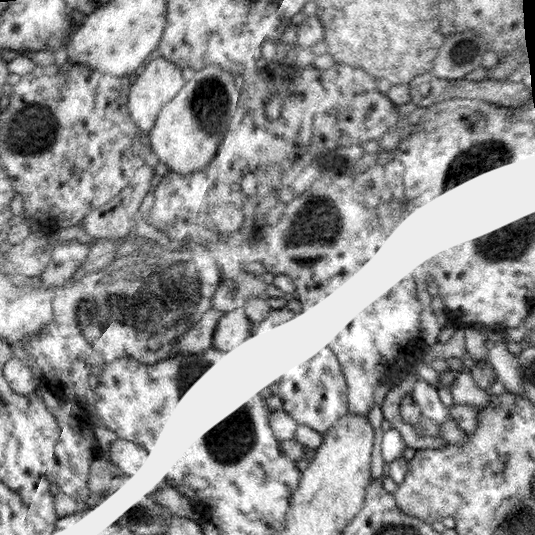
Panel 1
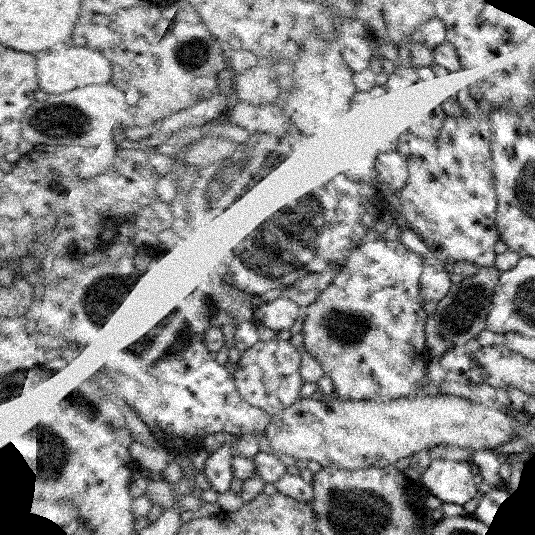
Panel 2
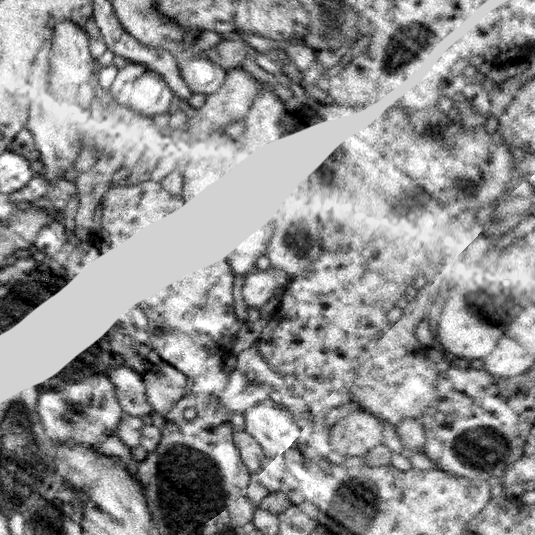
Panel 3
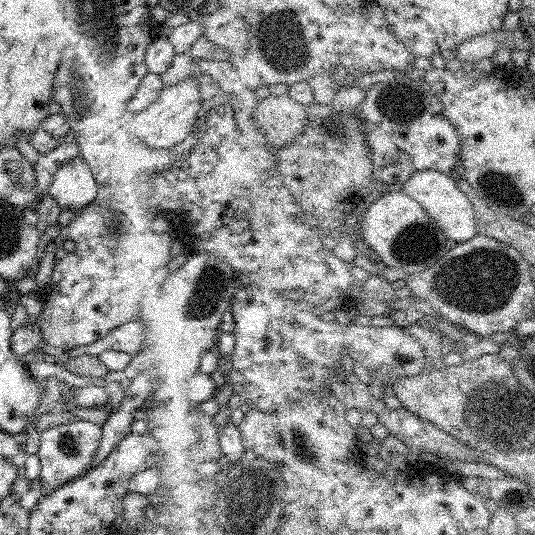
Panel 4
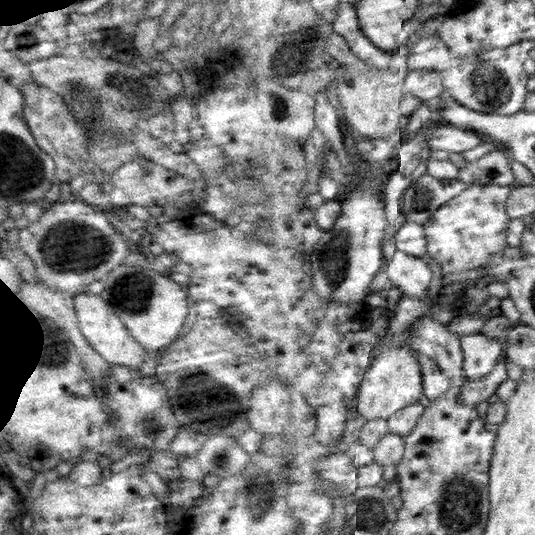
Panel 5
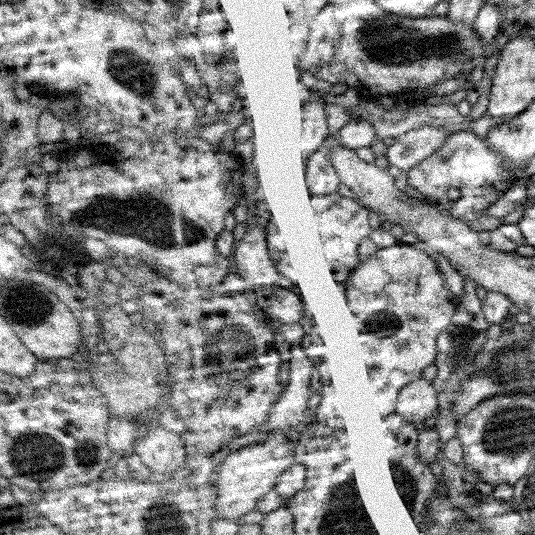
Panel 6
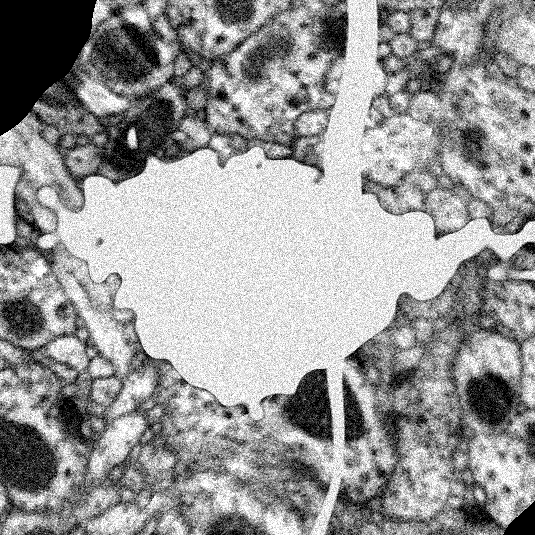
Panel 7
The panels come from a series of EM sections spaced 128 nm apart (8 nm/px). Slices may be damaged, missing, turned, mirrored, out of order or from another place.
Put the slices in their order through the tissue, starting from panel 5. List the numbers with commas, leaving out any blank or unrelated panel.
5, 4, 3, 6, 7, 2, 1

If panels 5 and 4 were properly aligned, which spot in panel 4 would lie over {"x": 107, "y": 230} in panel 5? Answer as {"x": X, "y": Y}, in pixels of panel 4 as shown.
{"x": 443, "y": 303}

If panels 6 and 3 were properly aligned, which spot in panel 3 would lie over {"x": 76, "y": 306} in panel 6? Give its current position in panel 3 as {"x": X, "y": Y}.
{"x": 443, "y": 298}

